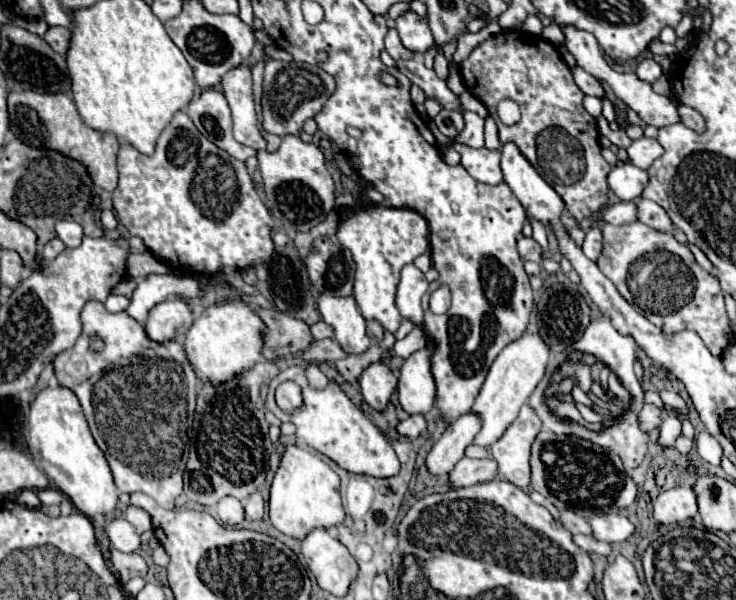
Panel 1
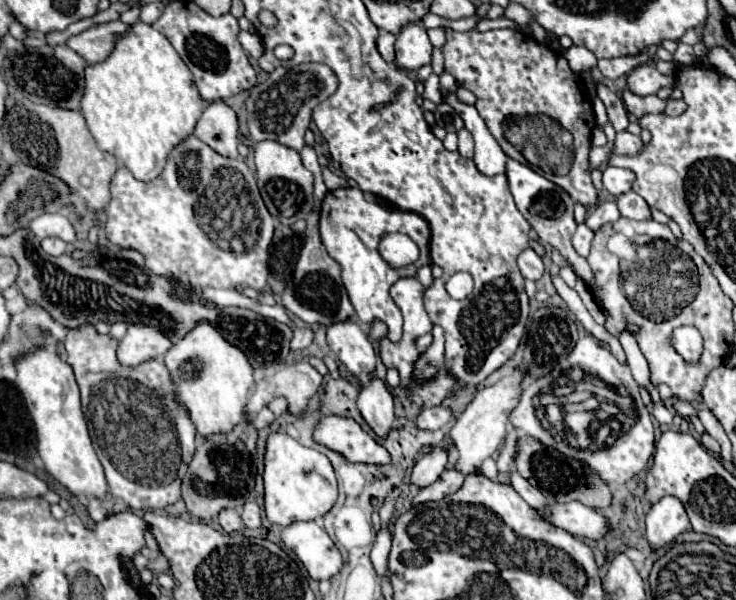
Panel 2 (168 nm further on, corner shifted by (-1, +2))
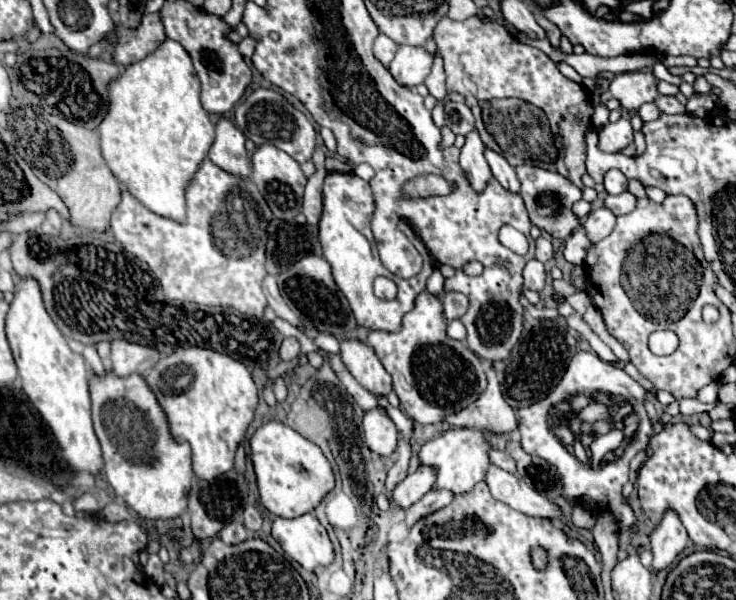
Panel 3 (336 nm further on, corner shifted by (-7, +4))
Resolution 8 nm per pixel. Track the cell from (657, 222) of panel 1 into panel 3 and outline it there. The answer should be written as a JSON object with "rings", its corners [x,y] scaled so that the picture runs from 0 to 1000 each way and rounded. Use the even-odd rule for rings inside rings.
{"rings":[[[855,318],[844,322],[844,325],[825,325],[819,342],[833,355],[833,358],[849,358],[863,345],[863,325],[857,325]]]}

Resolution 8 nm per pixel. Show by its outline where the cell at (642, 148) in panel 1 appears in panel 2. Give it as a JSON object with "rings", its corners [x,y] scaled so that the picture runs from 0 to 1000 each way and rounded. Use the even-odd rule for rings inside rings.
{"rings":[[[846,218],[846,222],[838,222],[838,232],[836,232],[836,248],[833,255],[836,258],[852,258],[852,262],[863,262],[874,252],[876,238],[871,235],[868,225],[857,225],[855,218]]]}

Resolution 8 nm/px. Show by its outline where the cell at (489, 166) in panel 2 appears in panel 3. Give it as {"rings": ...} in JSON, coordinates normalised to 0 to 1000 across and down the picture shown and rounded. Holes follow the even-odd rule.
{"rings":[[[659,248],[659,262],[662,262],[662,272],[673,292],[673,298],[694,322],[705,322],[705,298],[700,292],[700,282],[683,265],[678,262],[673,252],[667,248]]]}

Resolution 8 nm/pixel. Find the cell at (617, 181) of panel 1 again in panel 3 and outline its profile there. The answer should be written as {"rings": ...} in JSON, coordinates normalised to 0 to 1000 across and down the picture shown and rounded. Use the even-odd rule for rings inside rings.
{"rings":[[[827,282],[819,298],[819,312],[827,325],[841,325],[852,318],[852,295],[841,282]]]}

